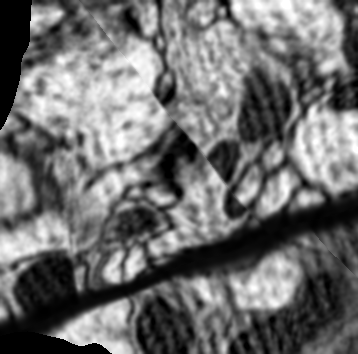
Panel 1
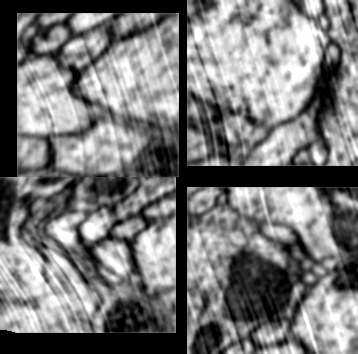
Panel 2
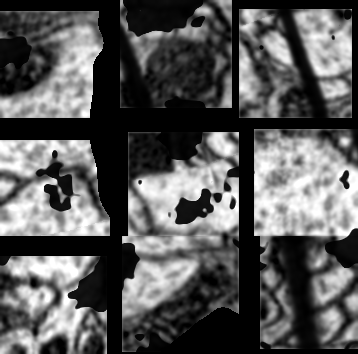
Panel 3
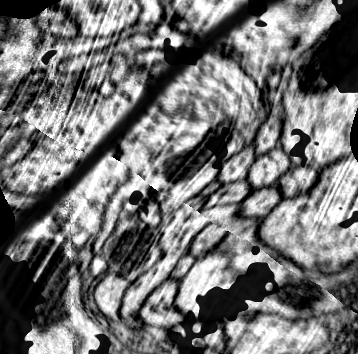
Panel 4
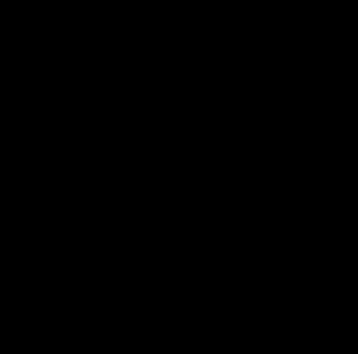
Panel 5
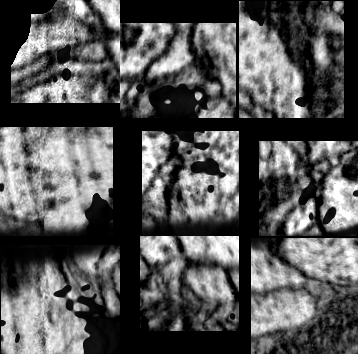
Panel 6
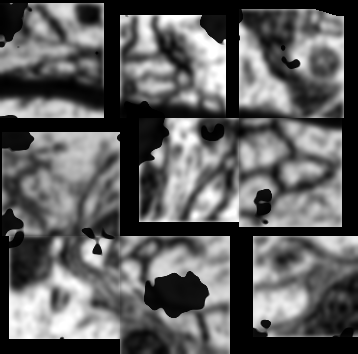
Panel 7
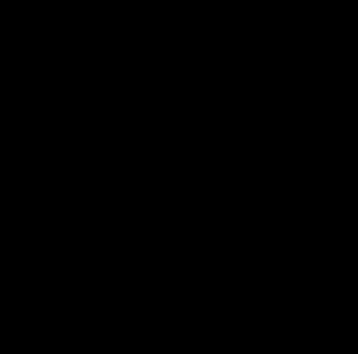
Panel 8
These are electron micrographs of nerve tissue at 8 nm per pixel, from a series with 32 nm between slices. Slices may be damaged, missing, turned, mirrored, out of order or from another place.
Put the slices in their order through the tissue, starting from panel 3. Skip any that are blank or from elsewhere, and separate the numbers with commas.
3, 2, 1, 6, 7, 4

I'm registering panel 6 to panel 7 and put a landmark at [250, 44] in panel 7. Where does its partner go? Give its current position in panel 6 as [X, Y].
[268, 37]

